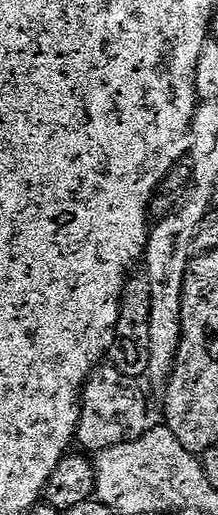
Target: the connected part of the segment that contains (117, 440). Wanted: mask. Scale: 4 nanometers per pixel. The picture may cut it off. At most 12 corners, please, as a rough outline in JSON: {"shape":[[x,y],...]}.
{"shape":[[116,366],[81,392],[76,442],[89,453],[143,437],[149,403]]}

